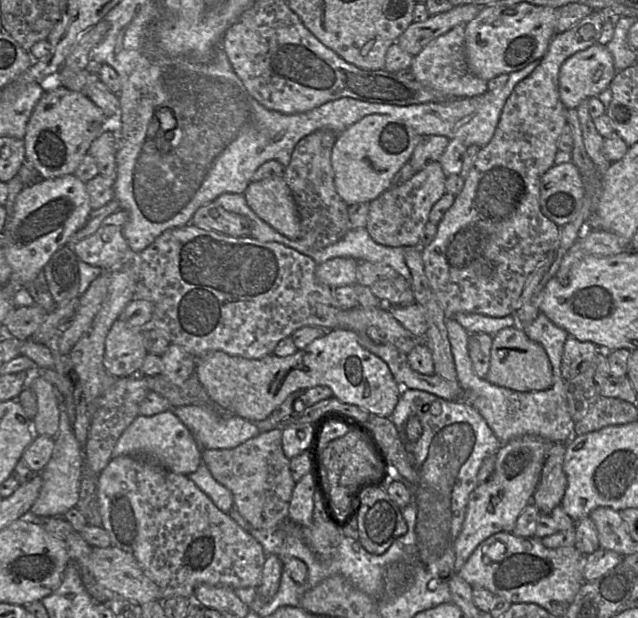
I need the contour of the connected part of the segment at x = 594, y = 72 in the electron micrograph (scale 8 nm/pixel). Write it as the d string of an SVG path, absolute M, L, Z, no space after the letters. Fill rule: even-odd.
M596 43L567 58L559 71L559 95L567 108L577 108L584 99L597 97L610 87L616 75L614 60L606 45Z

